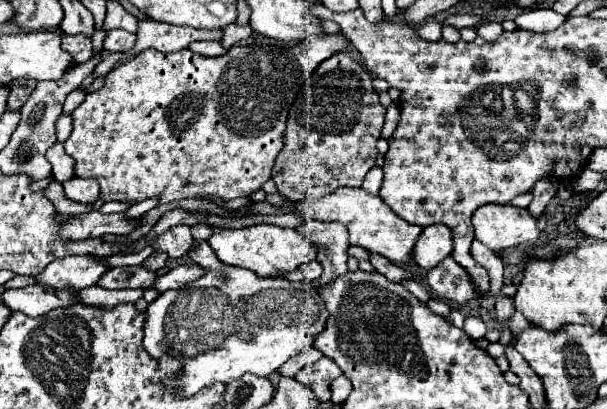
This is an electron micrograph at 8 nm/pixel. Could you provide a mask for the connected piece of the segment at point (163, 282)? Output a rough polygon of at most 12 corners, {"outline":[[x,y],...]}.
{"outline":[[177,266],[155,280],[155,290],[183,288],[201,278],[205,268]]}

